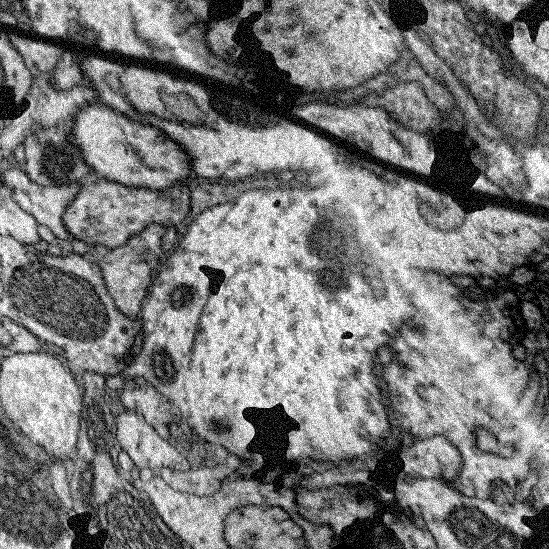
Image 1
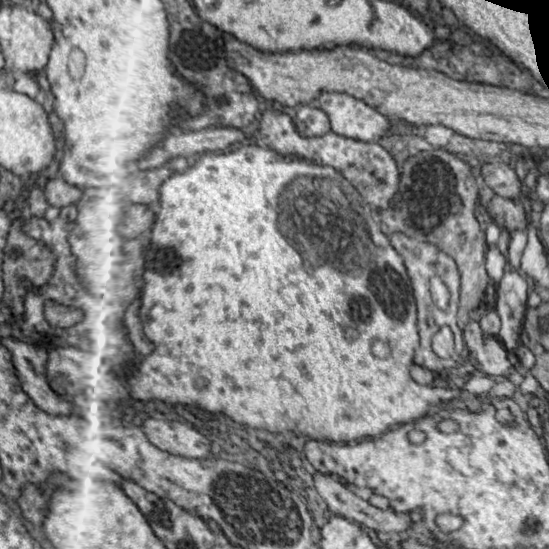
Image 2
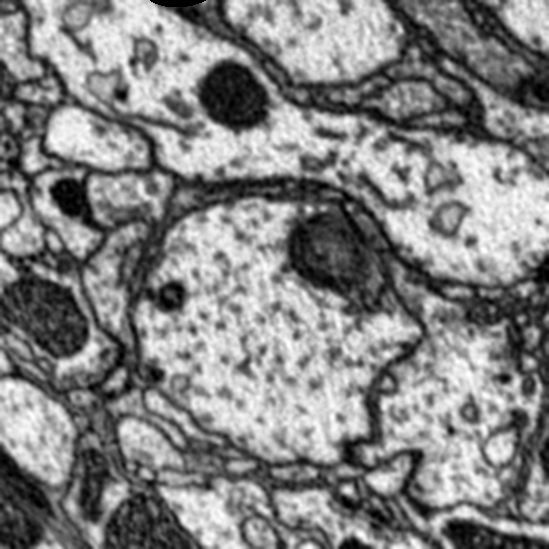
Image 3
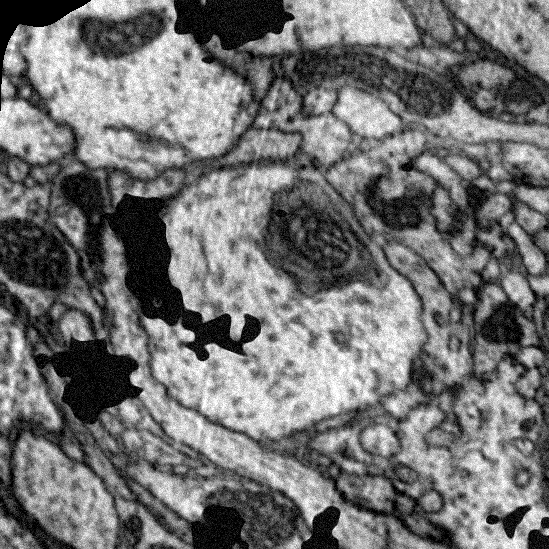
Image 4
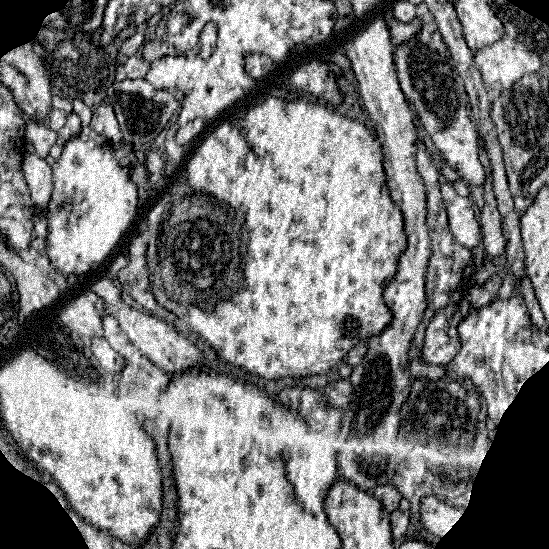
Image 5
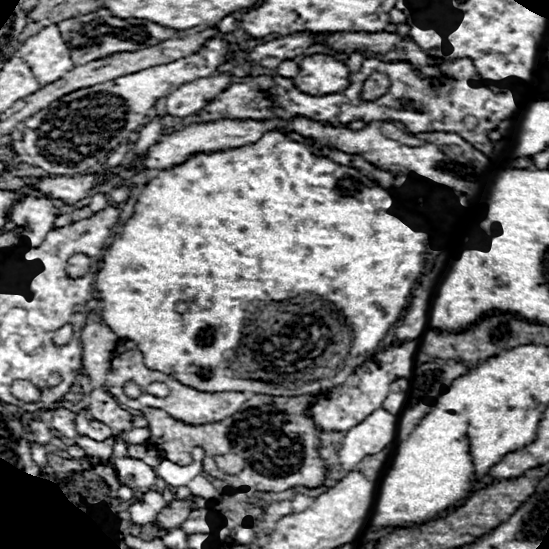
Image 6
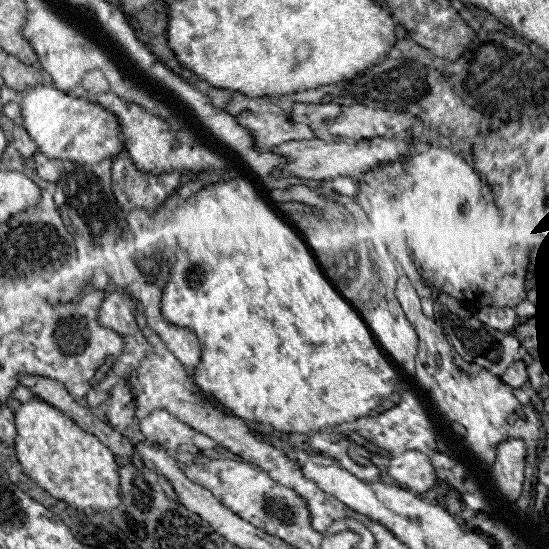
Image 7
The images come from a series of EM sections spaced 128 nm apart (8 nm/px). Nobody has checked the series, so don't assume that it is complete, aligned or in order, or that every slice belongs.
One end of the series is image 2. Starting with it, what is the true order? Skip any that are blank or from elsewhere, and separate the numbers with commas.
2, 6, 4, 5, 7, 3, 1

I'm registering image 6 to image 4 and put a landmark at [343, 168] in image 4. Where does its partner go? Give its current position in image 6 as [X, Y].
[329, 406]

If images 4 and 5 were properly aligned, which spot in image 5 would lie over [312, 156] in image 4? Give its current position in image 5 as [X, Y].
[148, 317]

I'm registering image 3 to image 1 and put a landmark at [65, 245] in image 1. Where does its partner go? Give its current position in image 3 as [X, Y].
[55, 236]

